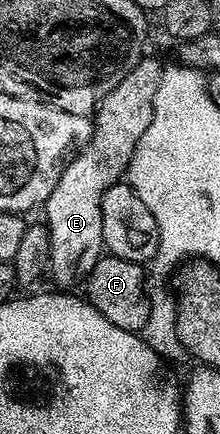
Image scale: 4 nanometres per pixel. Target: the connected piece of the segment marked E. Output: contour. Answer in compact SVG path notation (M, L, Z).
M144 55L137 67L109 91L109 95L99 103L93 114L91 137L86 145L74 154L63 169L63 175L53 195L45 202L47 218L45 224L51 236L50 276L60 290L71 291L75 284L86 282L104 252L101 235L101 199L109 187L120 184L130 170L133 151L149 128L158 99L158 88L163 79L164 62Z

